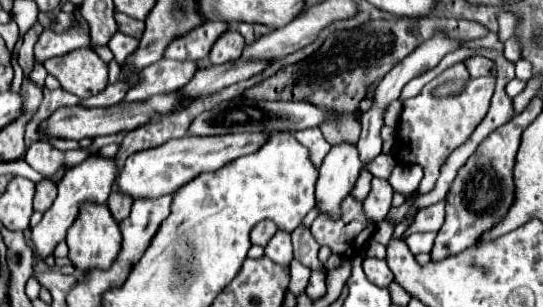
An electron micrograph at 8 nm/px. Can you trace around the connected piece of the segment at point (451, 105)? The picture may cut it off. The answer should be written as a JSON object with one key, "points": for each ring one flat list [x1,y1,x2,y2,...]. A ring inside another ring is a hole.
{"points":[[457,63,457,65,449,67,449,69,445,69,441,75,437,75,433,81,429,81,417,97,407,99,403,103,401,121,399,121,399,127,397,127,397,145,395,145,395,149,397,149,397,155,401,157,401,161,417,163,417,165,423,167,425,177,423,177,423,181,419,185,421,193,429,193,435,187,441,163,449,157,451,151,455,151,459,145,463,145,471,137,475,127,483,121,483,117,489,111,489,101,493,97,493,91,495,91,495,77,471,79,467,67,463,63],[449,79,465,79,465,81,469,81,463,95,443,99,443,101,435,99,431,95,431,91,437,85,441,85,443,81,449,81]]}

